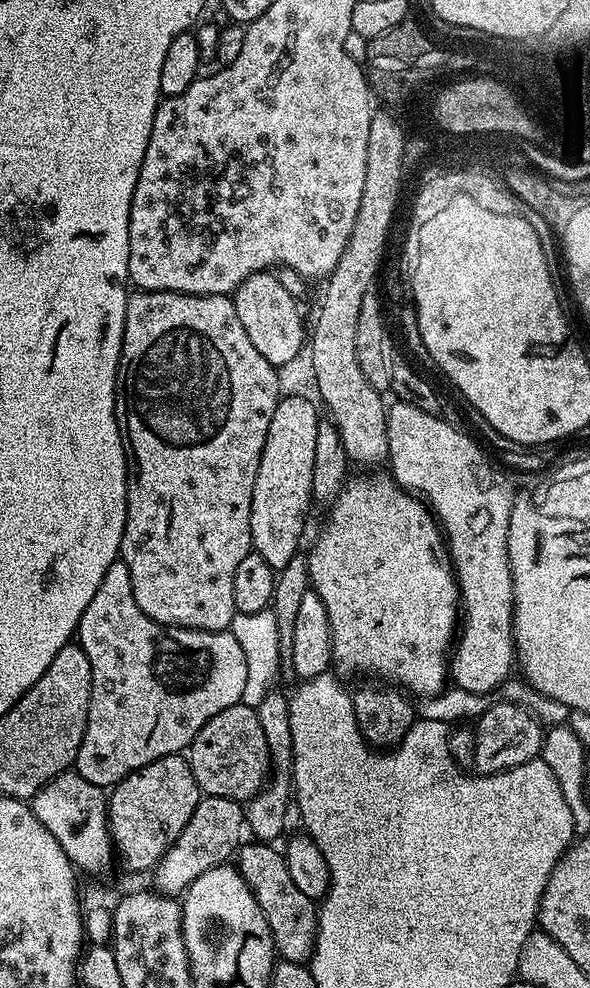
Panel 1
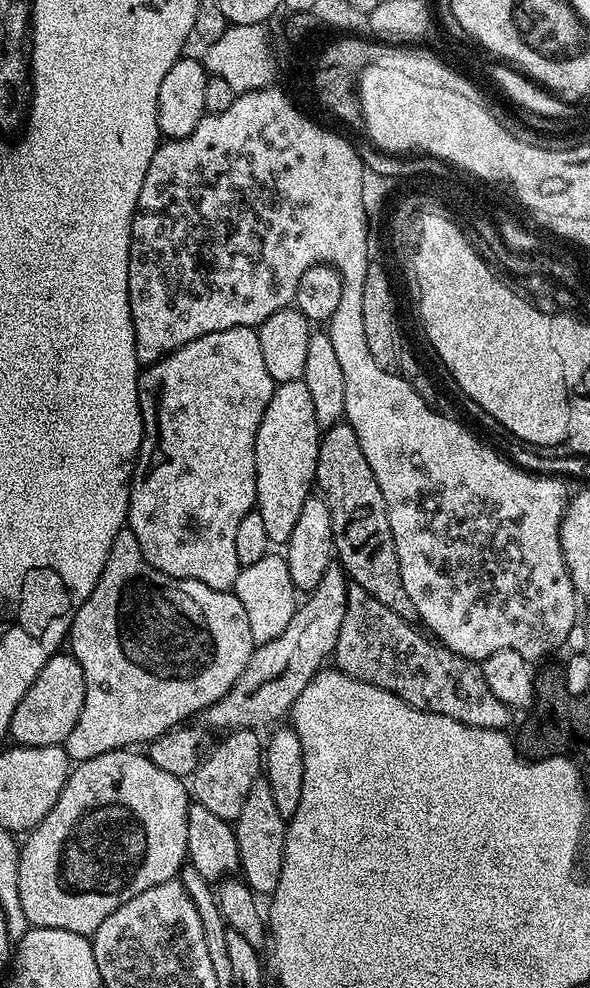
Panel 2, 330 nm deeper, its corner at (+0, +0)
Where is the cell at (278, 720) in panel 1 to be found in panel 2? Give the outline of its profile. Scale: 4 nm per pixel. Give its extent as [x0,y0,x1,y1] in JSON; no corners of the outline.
[234,778,286,897]

